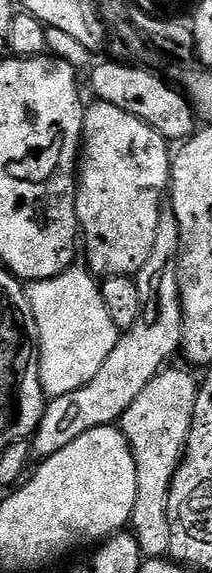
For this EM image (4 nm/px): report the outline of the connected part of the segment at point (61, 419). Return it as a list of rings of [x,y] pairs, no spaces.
[[[169,209],[160,210],[153,253],[135,279],[137,293],[141,293],[137,321],[120,334],[117,345],[113,345],[113,353],[105,357],[105,365],[101,365],[93,381],[73,393],[51,399],[44,406],[39,427],[30,440],[31,450],[40,460],[65,449],[69,441],[77,441],[77,437],[81,437],[81,433],[89,433],[89,429],[118,424],[125,409],[141,397],[145,385],[149,385],[149,381],[153,381],[153,377],[157,377],[165,365],[174,360],[171,358],[183,346],[183,306],[179,300],[180,254],[177,217]]]

